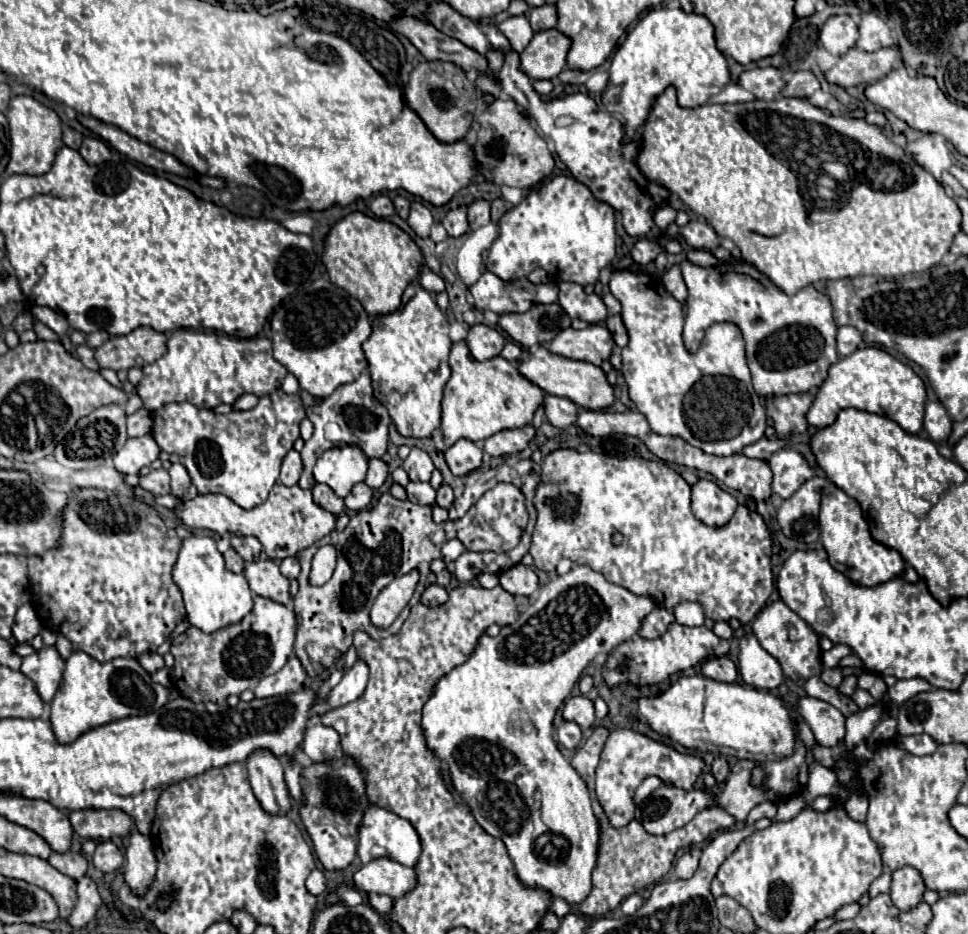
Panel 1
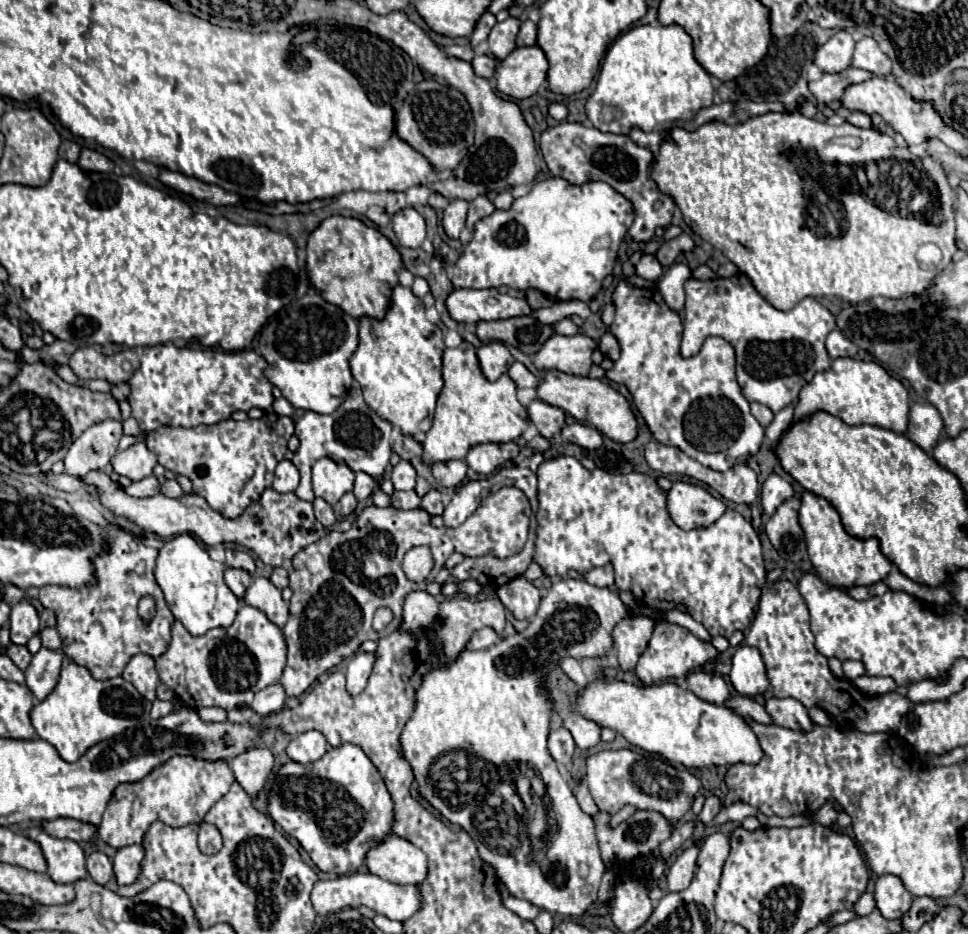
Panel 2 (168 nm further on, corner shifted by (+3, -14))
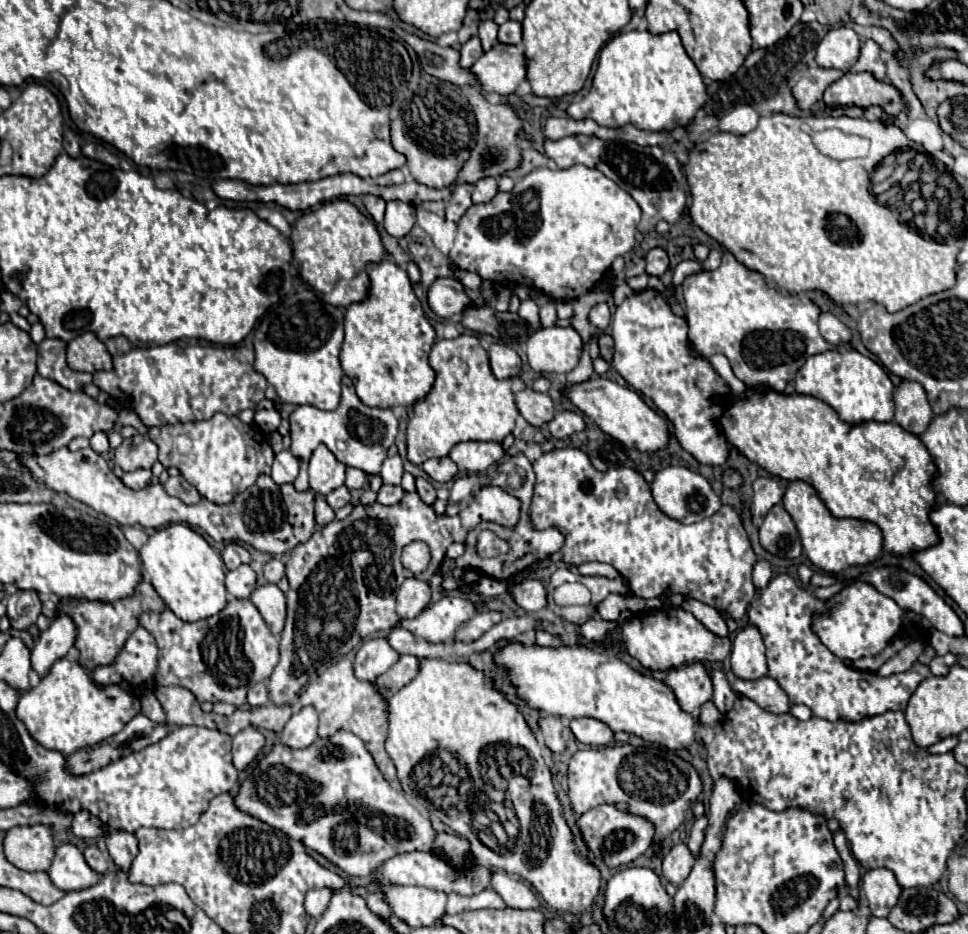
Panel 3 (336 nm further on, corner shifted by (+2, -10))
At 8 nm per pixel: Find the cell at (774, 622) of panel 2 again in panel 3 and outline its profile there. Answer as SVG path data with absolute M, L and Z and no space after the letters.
M779 574L753 598L747 610L749 624L761 632L767 646L769 676L787 692L791 704L805 704L815 716L831 722L861 722L863 718L881 716L889 710L905 712L917 686L929 678L929 668L915 662L915 666L903 674L881 678L873 672L861 672L845 666L811 632L811 614L819 608L821 600L811 592L801 590L789 574Z

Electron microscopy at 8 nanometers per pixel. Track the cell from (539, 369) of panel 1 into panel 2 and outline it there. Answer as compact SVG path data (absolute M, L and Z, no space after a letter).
M548 370L546 380L538 386L536 392L540 400L562 408L564 412L572 414L578 422L596 428L600 434L608 436L618 444L632 442L638 436L638 420L632 412L630 402L604 380L592 380L588 376L570 376L556 370Z

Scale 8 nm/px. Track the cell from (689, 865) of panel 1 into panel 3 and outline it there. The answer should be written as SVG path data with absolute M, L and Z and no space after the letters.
M679 842L663 858L663 876L671 884L679 886L689 876L693 862L695 862L695 856L689 850L689 846L685 842Z

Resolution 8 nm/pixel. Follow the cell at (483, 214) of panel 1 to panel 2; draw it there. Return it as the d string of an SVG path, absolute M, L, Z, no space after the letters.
M480 194L478 198L474 198L474 200L470 202L470 210L468 210L468 222L466 222L468 230L472 230L472 228L474 228L474 224L476 224L480 218L484 218L484 216L492 214L494 210L496 210L496 208L494 208L494 204L490 202L490 198L488 198L488 196Z

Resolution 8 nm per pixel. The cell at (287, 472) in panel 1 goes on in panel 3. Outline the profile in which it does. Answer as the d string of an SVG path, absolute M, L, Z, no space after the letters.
M283 450L283 452L275 454L273 472L271 472L273 482L289 484L297 478L297 472L299 472L299 462L297 462L297 458L293 458L293 454L289 450Z

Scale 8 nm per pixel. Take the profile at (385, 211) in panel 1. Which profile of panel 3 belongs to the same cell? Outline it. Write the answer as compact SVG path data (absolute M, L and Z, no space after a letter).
M365 194L363 204L375 222L383 222L383 218L385 218L385 200L383 198L373 196L373 194Z

